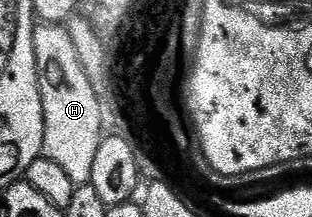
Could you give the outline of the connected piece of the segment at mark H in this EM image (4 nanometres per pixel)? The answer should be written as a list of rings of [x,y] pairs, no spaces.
[[[40,24],[35,31],[35,61],[39,64],[39,86],[45,115],[42,156],[53,159],[73,179],[76,187],[91,180],[97,147],[103,142],[101,108],[85,73],[70,31],[62,24]]]

